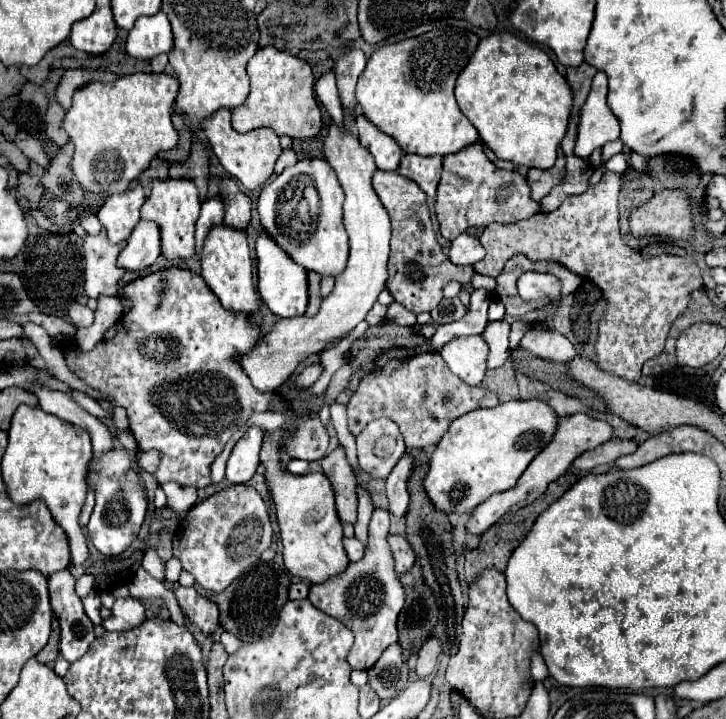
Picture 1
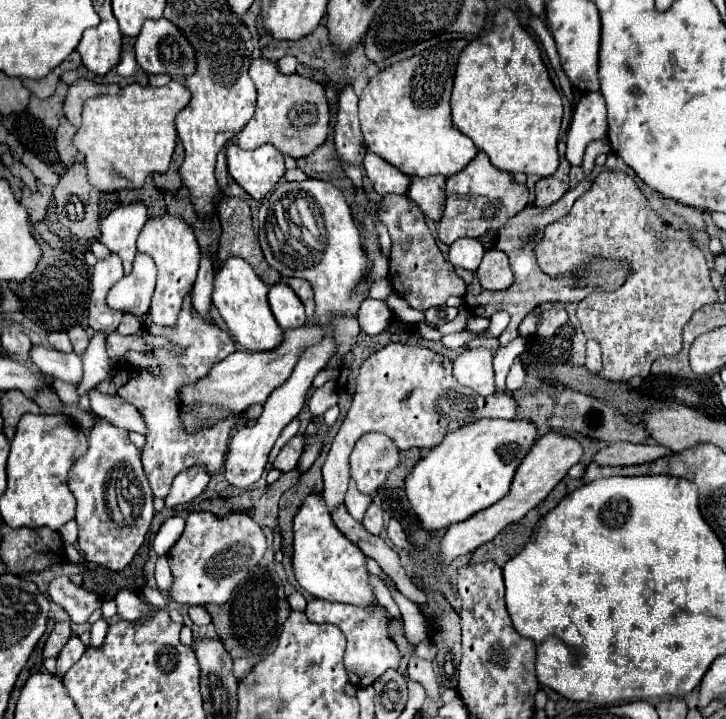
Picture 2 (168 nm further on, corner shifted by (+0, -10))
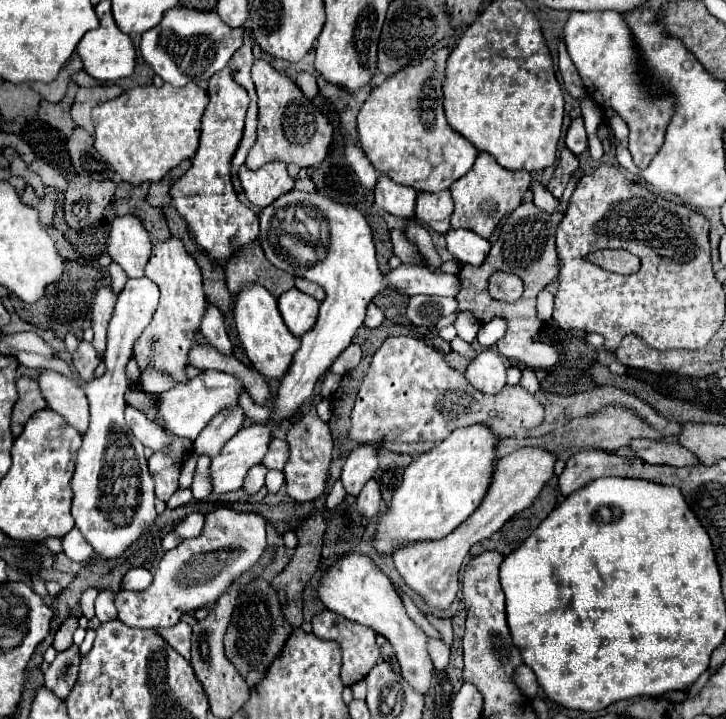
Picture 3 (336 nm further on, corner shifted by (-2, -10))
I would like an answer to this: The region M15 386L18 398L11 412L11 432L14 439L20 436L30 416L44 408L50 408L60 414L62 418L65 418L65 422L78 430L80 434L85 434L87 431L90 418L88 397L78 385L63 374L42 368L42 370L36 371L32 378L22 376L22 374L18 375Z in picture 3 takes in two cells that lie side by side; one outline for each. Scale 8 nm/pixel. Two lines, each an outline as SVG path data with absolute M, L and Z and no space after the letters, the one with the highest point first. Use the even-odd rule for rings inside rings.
M42 368L35 372L40 394L46 399L47 408L65 418L65 422L85 434L89 426L88 397L78 385L55 370Z
M18 375L15 381L18 398L11 412L11 432L14 439L22 433L30 416L38 410L47 408L46 399L40 394L36 376Z

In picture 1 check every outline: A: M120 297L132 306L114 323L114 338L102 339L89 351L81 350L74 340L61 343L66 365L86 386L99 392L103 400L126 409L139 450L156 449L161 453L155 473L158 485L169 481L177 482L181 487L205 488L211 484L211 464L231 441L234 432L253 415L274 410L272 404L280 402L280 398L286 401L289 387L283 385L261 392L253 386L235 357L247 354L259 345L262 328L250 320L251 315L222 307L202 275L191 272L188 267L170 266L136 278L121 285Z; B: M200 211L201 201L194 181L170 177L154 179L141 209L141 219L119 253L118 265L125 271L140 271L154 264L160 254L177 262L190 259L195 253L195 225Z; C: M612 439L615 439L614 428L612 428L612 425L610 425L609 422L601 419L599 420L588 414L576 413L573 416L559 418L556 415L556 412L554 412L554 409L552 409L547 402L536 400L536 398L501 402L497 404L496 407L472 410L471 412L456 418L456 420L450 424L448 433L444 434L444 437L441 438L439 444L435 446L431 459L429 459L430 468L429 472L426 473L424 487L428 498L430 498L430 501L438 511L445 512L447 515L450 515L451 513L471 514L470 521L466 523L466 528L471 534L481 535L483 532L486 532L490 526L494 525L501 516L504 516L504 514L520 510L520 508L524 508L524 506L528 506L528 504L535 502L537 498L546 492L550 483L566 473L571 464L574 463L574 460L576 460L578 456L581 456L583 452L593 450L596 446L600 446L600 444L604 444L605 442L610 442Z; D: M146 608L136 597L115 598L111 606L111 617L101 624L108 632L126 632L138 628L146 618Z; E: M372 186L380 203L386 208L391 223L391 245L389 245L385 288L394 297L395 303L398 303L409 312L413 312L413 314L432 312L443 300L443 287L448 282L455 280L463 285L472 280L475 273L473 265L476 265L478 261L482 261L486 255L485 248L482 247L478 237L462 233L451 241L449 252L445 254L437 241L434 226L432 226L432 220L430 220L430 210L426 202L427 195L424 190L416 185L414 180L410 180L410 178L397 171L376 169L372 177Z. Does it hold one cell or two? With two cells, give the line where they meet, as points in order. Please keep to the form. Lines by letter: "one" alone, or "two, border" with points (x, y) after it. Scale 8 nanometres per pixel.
A: one
B: two, border (141, 219), (154, 220), (159, 226), (161, 253)
C: two, border (559, 418), (551, 441), (531, 461), (517, 481), (511, 487), (490, 495), (470, 513)
D: one
E: two, border (446, 254), (456, 265), (465, 266), (468, 264), (472, 266)

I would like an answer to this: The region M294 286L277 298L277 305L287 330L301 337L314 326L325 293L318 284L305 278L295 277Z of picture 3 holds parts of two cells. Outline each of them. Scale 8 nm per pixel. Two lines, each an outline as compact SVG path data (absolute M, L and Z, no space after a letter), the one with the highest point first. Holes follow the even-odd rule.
M295 277L294 286L300 292L304 292L304 294L309 294L312 298L315 298L318 303L323 303L323 299L325 298L324 289L315 284L314 282L309 282L305 278Z
M296 287L277 298L277 305L287 330L297 337L312 329L320 308L315 298L300 292Z

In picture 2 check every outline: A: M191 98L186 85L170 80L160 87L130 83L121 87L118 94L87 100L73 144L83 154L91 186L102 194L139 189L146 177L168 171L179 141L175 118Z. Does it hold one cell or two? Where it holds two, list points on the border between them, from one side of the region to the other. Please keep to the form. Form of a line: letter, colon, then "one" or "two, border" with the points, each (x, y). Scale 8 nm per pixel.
A: one

